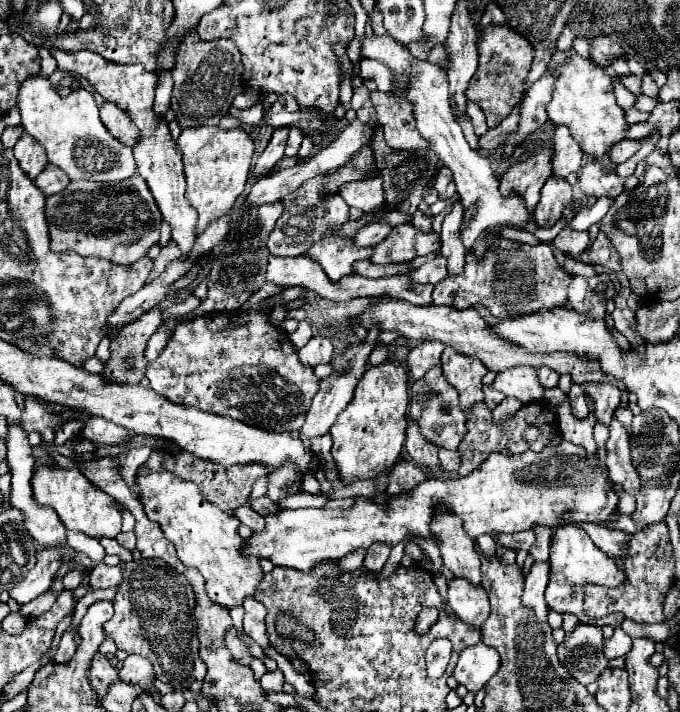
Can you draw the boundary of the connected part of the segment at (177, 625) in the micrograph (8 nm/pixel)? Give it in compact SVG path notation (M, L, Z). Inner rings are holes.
M140 557L122 565L126 567L126 573L130 573L130 585L120 585L116 593L116 613L110 621L104 623L106 637L114 639L118 649L148 659L154 665L156 673L162 671L164 683L180 687L180 685L190 685L194 681L202 681L206 675L206 665L198 655L198 633L196 633L198 625L194 623L196 597L188 579L162 559Z

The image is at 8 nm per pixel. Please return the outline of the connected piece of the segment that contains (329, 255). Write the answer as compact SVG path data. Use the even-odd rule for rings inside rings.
M334 235L334 237L320 239L304 255L310 257L312 261L316 261L324 269L324 273L328 275L330 281L338 281L352 273L354 261L370 257L370 247L356 249L348 237Z

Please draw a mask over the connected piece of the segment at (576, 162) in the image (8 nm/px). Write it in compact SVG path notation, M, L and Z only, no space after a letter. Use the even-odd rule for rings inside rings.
M566 125L556 127L554 133L554 175L568 177L570 173L576 173L582 167L582 149L572 139L570 129Z

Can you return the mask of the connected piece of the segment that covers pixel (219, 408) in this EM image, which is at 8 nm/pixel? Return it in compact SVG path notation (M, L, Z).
M256 305L248 311L238 309L230 313L204 313L194 321L178 323L162 353L148 363L146 377L150 381L150 387L158 395L166 397L176 405L196 407L200 411L232 417L252 427L262 427L266 431L288 433L302 427L302 423L306 421L302 419L302 415L310 409L312 397L318 393L320 387L320 379L314 375L314 369L298 361L296 349L292 349L288 333L280 327L268 325L262 305Z

